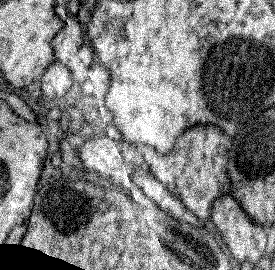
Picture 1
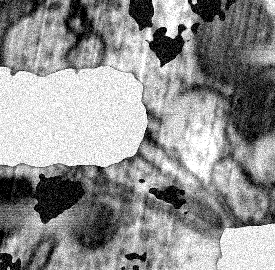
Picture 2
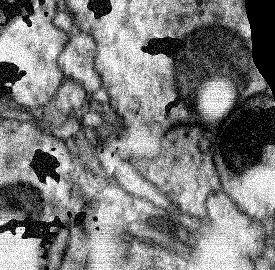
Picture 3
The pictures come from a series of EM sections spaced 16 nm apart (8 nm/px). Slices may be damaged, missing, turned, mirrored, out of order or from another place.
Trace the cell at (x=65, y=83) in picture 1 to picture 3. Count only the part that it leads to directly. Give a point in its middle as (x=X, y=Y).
(x=70, y=99)

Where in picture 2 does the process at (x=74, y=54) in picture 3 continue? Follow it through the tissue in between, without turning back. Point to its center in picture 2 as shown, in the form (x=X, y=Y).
(x=83, y=63)

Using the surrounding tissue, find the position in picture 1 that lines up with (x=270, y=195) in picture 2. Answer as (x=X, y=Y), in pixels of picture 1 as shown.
(x=267, y=235)

